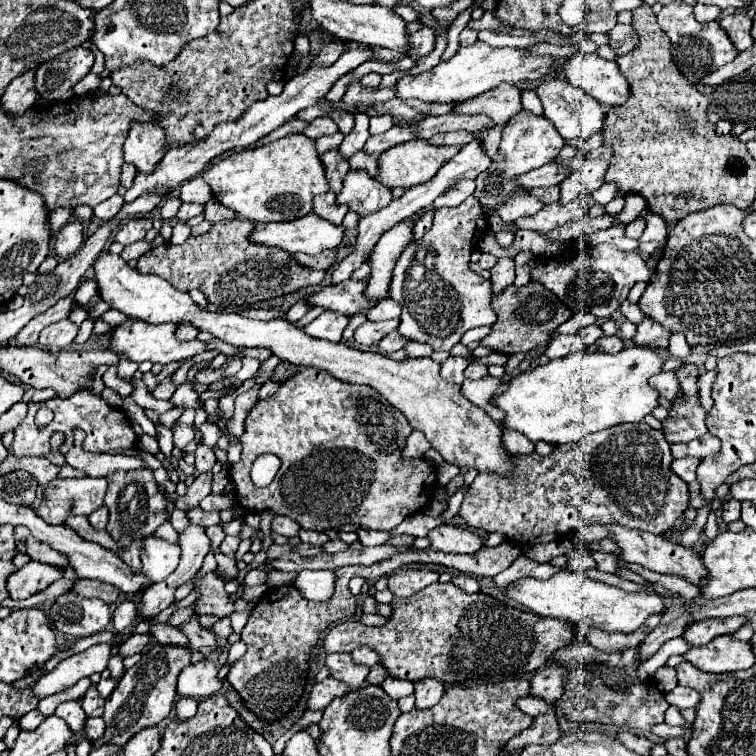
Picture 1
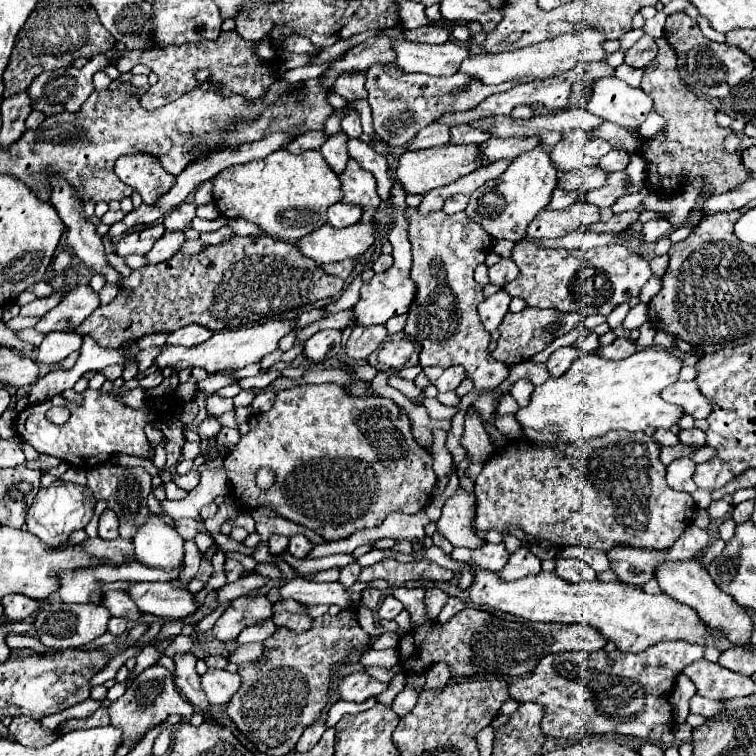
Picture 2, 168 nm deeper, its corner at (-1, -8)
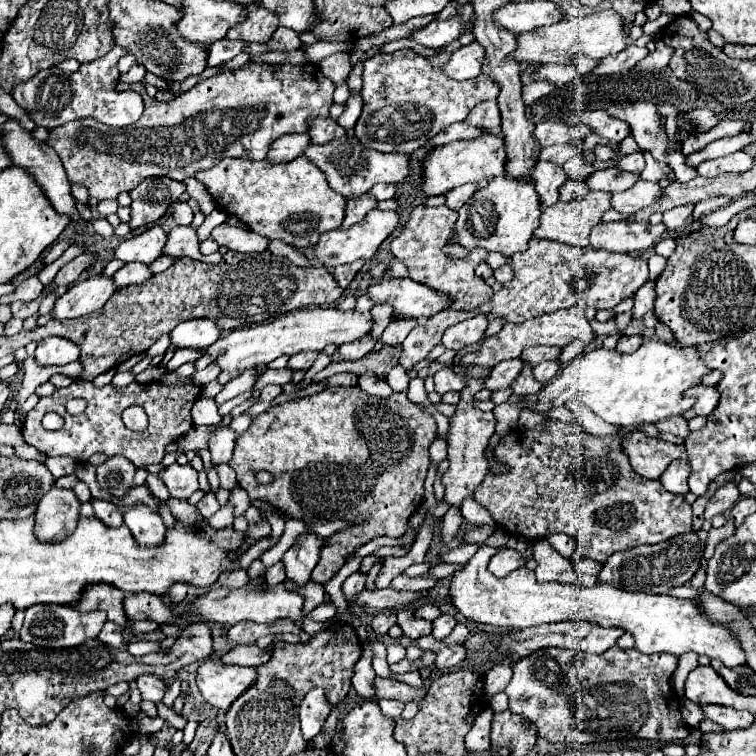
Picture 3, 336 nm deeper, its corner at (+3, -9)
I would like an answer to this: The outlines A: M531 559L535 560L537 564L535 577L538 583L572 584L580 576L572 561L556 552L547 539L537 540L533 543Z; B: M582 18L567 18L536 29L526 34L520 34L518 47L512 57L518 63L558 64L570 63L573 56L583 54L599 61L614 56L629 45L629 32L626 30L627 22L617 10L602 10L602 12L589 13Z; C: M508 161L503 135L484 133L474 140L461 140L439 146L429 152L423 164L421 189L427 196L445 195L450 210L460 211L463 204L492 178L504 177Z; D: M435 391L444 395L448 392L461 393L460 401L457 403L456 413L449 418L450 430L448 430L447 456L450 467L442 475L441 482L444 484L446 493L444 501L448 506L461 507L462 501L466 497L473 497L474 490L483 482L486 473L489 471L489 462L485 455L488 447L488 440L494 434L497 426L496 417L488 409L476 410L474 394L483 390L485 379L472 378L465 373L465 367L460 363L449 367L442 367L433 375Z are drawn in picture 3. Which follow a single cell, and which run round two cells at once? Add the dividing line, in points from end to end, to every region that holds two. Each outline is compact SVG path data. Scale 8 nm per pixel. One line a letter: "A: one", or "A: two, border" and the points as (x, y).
A: one
B: one
C: two, border (482, 184), (480, 182), (469, 182), (458, 185), (445, 195)
D: two, border (450, 366), (467, 383), (461, 392)

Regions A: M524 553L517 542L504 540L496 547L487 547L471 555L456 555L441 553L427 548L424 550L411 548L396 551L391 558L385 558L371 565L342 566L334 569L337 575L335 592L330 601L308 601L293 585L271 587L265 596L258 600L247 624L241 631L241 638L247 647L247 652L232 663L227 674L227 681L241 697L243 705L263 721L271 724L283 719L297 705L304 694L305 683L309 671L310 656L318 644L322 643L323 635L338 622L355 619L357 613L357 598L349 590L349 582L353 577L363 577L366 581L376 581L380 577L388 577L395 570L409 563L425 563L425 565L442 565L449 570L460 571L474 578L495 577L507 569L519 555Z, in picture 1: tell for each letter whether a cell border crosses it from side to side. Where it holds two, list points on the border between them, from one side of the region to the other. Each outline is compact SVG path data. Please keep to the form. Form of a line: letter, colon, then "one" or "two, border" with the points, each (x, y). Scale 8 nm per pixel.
A: one

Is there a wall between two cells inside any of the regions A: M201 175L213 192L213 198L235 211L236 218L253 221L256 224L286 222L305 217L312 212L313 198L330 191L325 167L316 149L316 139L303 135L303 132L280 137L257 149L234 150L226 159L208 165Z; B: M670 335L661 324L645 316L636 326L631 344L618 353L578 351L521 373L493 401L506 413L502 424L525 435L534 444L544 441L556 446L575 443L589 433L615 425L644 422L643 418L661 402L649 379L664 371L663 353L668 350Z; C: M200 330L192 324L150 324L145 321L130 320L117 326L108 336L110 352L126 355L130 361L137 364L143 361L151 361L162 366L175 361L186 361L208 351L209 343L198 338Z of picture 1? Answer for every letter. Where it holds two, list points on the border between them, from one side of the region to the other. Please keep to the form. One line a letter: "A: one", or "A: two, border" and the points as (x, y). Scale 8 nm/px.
A: one
B: two, border (631, 344), (650, 346), (662, 353)
C: two, border (176, 326), (174, 335), (177, 338), (181, 340), (197, 338)

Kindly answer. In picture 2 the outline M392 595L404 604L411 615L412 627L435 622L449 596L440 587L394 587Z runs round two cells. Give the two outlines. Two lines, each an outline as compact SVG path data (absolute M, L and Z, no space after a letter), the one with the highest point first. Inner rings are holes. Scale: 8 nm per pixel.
M394 587L392 595L404 604L404 609L411 615L412 627L429 622L425 610L425 587Z
M434 586L427 589L424 604L426 618L429 619L429 622L435 622L437 620L440 610L447 603L447 599L449 599L449 596L440 587Z

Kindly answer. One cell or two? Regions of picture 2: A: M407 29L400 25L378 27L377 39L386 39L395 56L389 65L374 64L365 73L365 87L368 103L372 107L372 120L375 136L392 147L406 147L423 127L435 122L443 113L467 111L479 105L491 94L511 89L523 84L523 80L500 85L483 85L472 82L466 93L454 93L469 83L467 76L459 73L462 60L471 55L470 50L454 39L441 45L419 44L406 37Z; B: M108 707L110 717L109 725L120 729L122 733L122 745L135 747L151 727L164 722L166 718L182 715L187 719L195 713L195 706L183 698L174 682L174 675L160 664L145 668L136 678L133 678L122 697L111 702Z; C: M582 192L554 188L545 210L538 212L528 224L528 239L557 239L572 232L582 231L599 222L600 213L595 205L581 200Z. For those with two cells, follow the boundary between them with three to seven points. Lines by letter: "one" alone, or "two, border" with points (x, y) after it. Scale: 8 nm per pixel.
A: two, border (394, 61), (406, 72), (426, 72), (433, 75), (448, 75), (456, 71), (458, 72)
B: one
C: two, border (579, 199), (560, 209), (545, 210)

